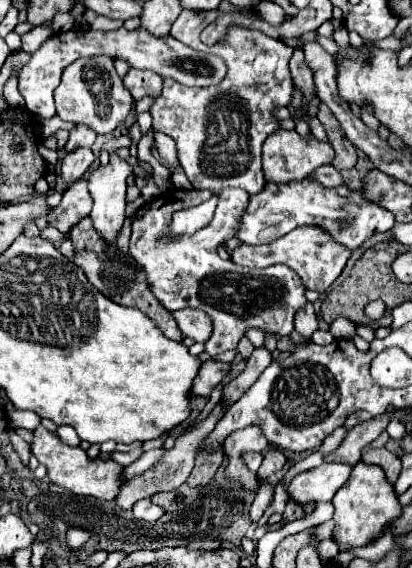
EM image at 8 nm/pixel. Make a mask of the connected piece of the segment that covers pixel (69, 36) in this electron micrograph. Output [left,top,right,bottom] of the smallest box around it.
[18,27,226,117]

